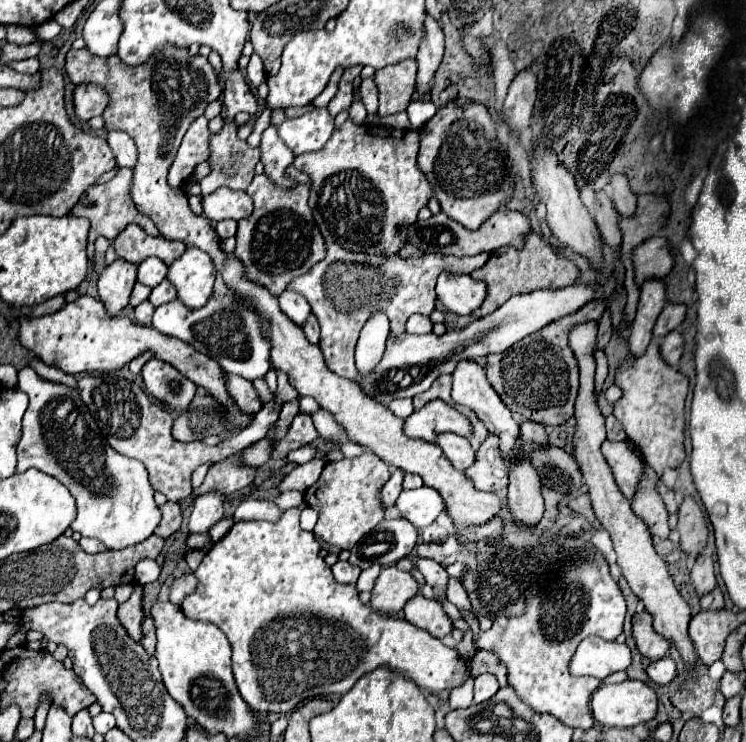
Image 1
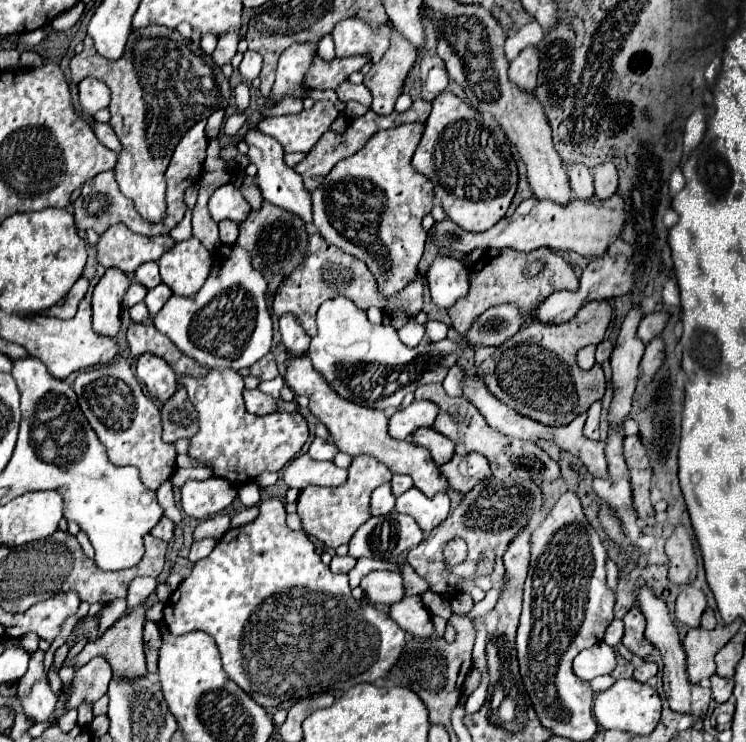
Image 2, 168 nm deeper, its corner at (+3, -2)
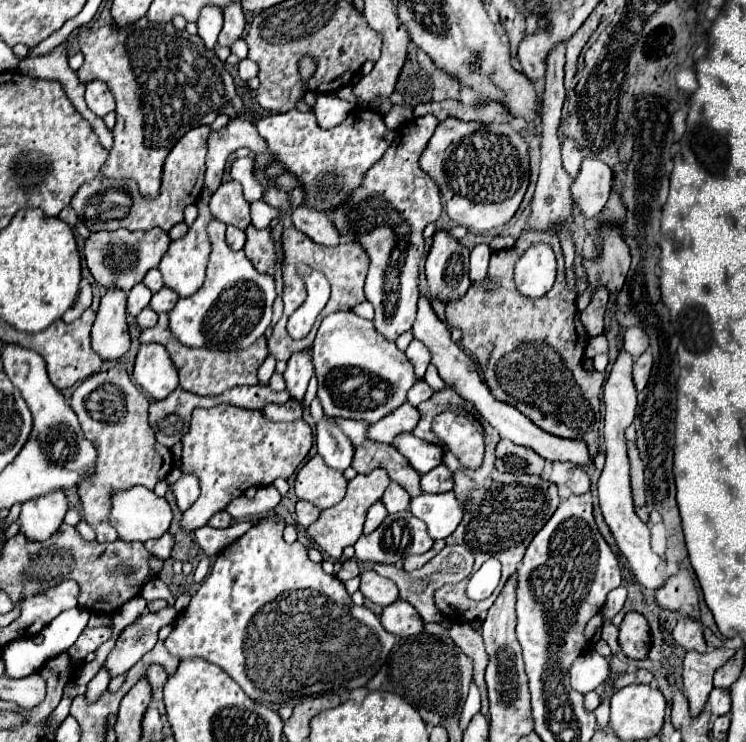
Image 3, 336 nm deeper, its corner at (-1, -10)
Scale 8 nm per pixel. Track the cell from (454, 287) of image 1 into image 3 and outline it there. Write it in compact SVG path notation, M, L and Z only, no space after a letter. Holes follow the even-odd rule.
M435 230L433 244L425 260L431 296L439 298L441 302L461 298L469 288L467 262L469 248L459 244L449 230Z

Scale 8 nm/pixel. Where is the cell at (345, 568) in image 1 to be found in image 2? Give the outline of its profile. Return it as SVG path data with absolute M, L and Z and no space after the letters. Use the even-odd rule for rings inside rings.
M333 556L333 560L331 560L331 564L329 564L329 568L331 568L331 572L341 572L341 574L347 574L353 566L355 566L355 558L351 558L351 556Z

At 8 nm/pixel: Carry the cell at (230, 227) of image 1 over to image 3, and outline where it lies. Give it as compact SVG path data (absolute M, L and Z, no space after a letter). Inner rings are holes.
M227 226L227 244L233 250L241 250L245 244L245 232L235 226Z

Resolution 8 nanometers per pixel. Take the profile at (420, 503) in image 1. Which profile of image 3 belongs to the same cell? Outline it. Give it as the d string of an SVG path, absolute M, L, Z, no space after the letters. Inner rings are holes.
M453 492L421 494L411 500L409 508L427 524L427 530L435 540L453 534L463 518L463 502L459 502Z

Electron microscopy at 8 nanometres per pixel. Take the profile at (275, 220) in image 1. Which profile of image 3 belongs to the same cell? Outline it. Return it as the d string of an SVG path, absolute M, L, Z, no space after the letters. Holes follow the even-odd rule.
M249 226L245 232L247 232L247 242L243 246L245 256L259 272L267 272L267 268L277 262L271 228L257 230L255 226Z

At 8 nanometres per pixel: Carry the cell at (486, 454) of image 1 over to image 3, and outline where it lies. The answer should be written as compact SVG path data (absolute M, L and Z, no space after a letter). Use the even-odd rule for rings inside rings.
M439 464L437 468L421 476L421 492L439 494L447 490L453 490L453 482L451 482L451 472L445 464Z

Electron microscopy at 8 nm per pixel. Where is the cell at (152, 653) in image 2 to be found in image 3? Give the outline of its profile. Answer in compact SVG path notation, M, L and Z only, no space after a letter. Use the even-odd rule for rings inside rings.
M151 666L151 670L147 670L147 682L153 690L153 702L157 702L157 710L161 716L165 716L165 706L163 706L163 686L167 682L167 674L163 674L163 670L159 670L157 666Z

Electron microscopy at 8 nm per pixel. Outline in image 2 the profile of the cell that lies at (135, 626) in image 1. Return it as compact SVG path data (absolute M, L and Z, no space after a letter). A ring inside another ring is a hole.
M143 600L139 606L127 610L125 616L121 616L95 644L86 644L83 650L71 660L66 666L81 667L96 656L105 656L107 662L113 668L115 676L135 678L139 674L147 674L145 668L145 654L143 654L143 624L145 624L145 612L147 612L147 600Z

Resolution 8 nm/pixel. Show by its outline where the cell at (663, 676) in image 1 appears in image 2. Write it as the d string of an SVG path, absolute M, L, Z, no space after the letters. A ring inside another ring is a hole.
M643 662L643 664L637 666L635 672L633 672L633 678L639 680L639 682L647 682L647 680L653 678L653 676L657 676L657 664L655 664L655 662Z

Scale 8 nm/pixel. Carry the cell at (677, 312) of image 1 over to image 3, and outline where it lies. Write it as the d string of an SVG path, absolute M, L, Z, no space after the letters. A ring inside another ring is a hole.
M627 328L623 336L623 350L629 352L633 358L639 358L649 346L649 336L639 328Z

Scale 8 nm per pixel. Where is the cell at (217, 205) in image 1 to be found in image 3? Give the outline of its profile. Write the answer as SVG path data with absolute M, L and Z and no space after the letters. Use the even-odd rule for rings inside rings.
M235 180L223 182L217 188L217 192L211 196L209 210L221 222L237 226L241 230L245 230L251 224L249 204L245 202L245 198L241 194L241 184Z

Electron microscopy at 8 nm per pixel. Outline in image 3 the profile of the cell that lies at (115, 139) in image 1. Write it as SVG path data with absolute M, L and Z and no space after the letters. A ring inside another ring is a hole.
M65 42L59 44L59 46L55 46L49 54L35 56L35 58L31 58L31 56L23 58L23 60L19 62L17 70L19 70L21 74L31 76L31 78L41 78L41 80L55 80L55 82L59 82L59 84L63 86L67 98L71 100L71 104L81 112L81 116L83 116L85 120L91 122L95 134L99 136L101 146L107 148L107 150L111 148L111 142L113 142L111 132L107 130L105 122L103 122L99 116L95 116L95 114L87 108L85 98L83 98L83 94L85 94L85 84L79 80L77 72L73 72L73 70L69 68L69 64L67 64L67 44L65 44Z

